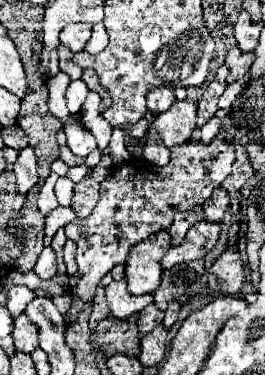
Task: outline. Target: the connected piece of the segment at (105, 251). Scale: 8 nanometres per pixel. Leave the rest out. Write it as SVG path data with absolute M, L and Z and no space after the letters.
M215 137L209 145L201 141L189 141L173 147L171 161L165 167L155 167L147 161L133 159L119 167L113 167L107 179L101 183L101 197L93 213L85 219L75 219L65 225L65 235L77 245L79 281L71 289L71 309L65 313L65 325L73 323L85 305L93 303L101 277L115 265L125 263L129 249L151 237L153 233L167 231L177 211L191 211L203 205L213 189L217 189L231 173L235 161L235 149L223 137Z

